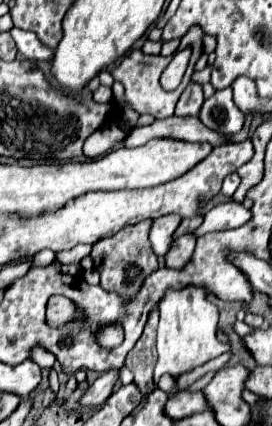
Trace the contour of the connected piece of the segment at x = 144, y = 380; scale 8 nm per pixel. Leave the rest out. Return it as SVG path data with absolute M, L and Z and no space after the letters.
M154 311L146 323L140 341L126 357L126 367L134 373L134 383L142 395L150 395L156 389L152 381L152 367L156 365L156 327L158 313Z

